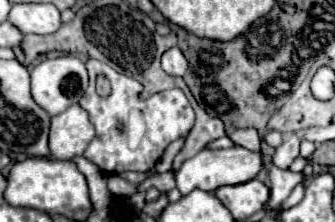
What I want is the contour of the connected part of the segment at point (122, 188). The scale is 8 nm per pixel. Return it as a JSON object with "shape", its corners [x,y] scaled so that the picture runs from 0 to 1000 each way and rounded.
{"shape":[[[349,784],[322,788],[319,842],[334,874],[352,883],[385,887],[406,869],[406,833],[391,829],[361,797],[352,797]]]}

